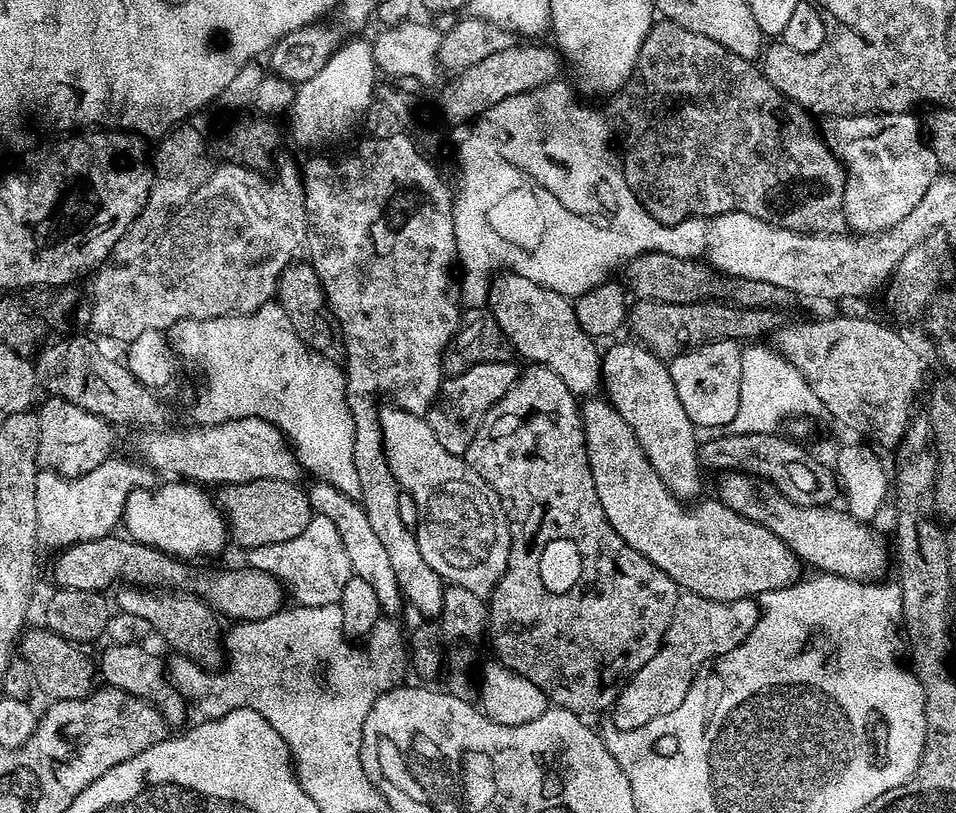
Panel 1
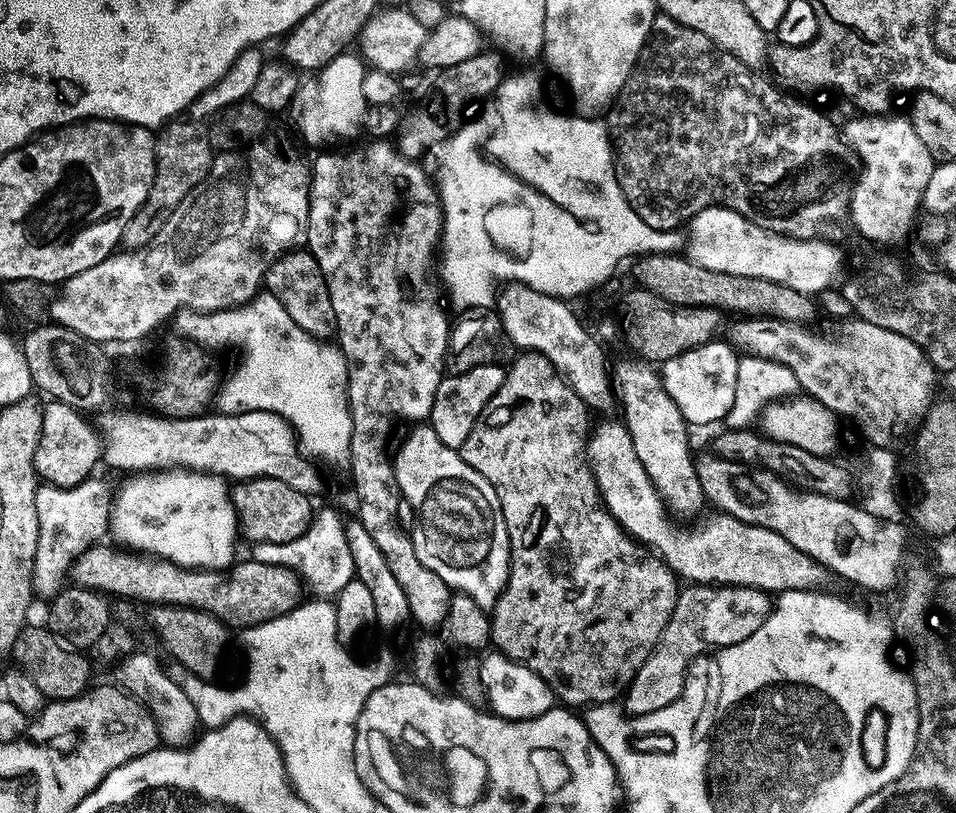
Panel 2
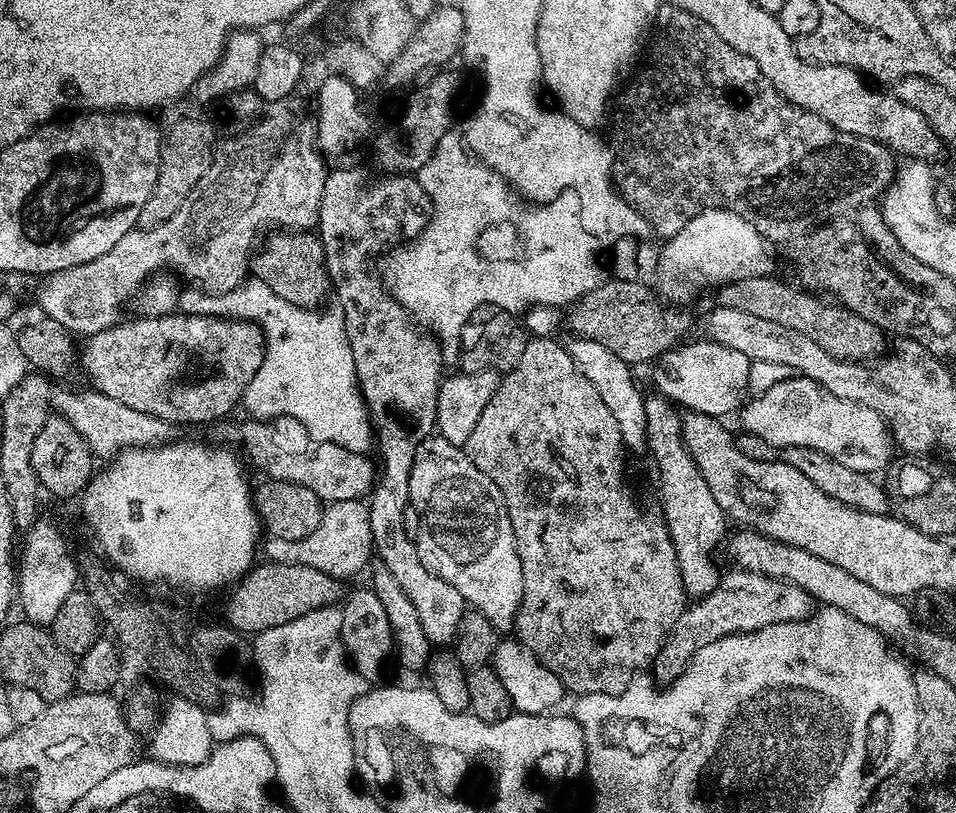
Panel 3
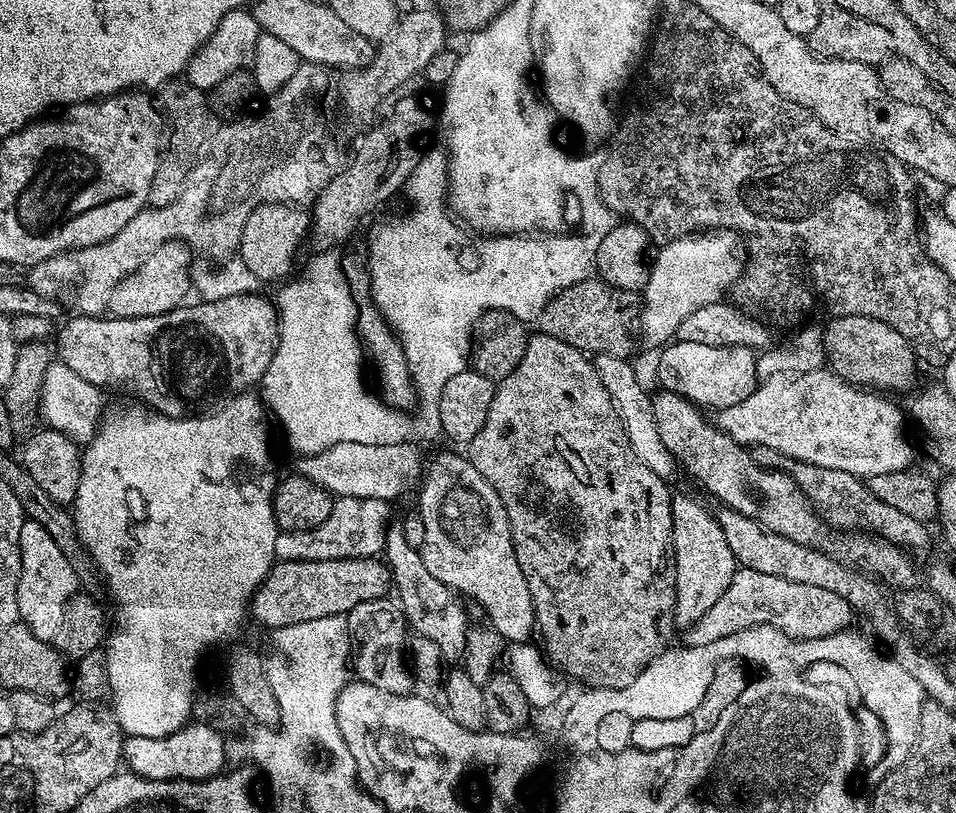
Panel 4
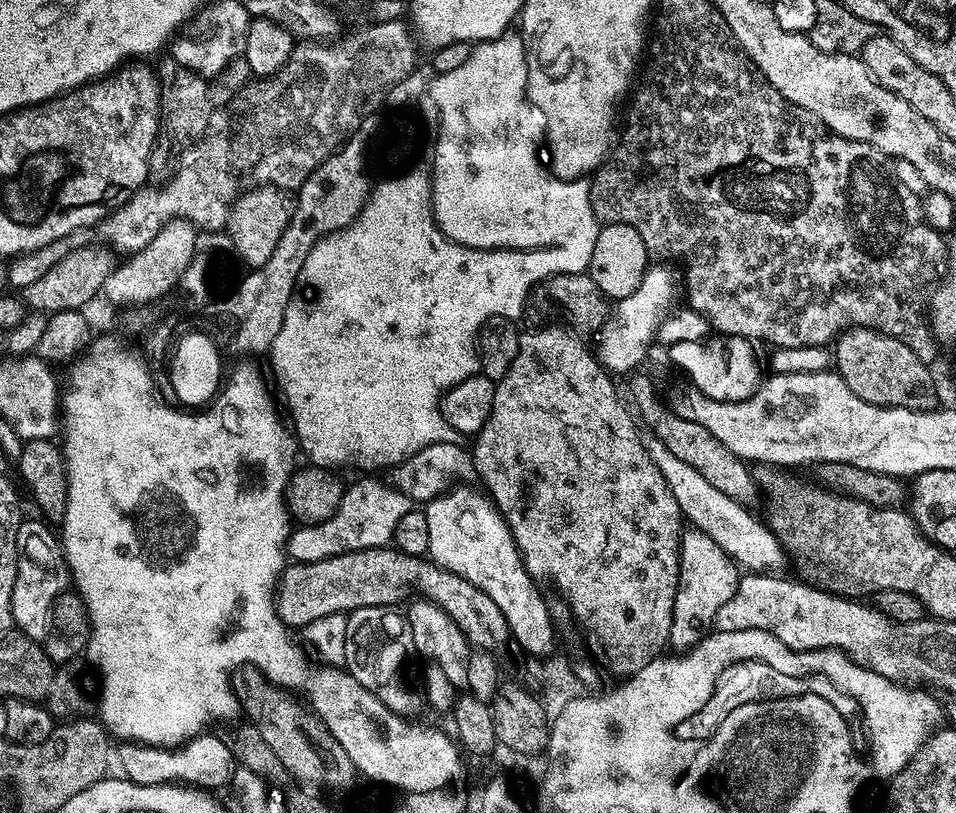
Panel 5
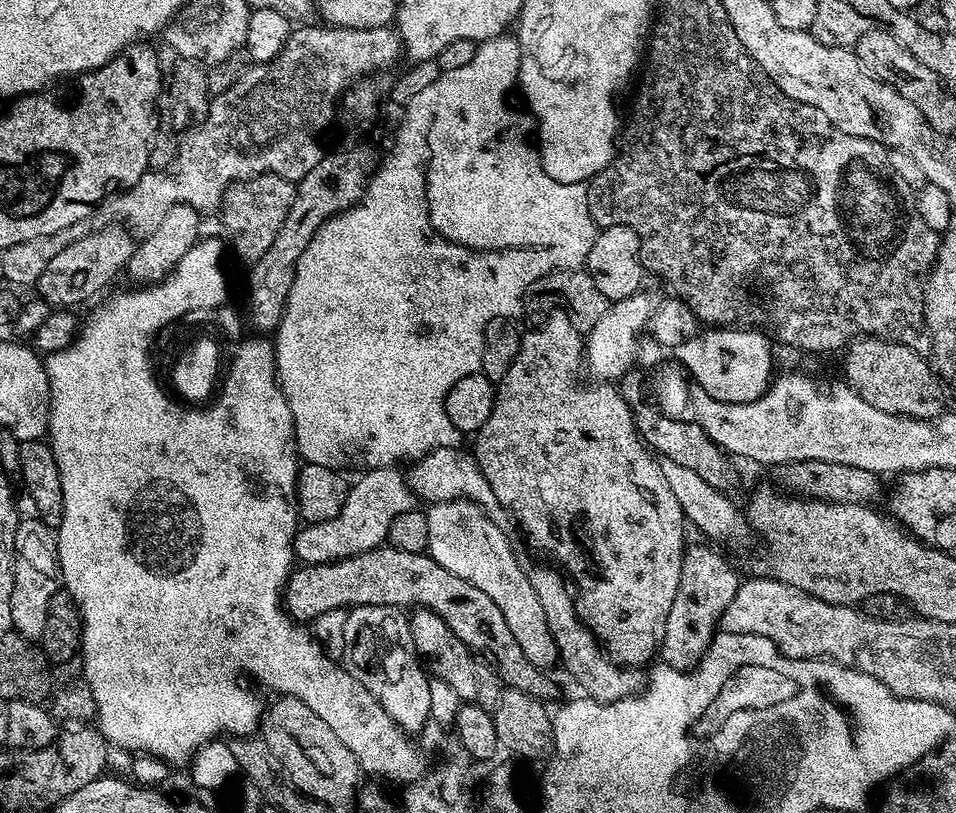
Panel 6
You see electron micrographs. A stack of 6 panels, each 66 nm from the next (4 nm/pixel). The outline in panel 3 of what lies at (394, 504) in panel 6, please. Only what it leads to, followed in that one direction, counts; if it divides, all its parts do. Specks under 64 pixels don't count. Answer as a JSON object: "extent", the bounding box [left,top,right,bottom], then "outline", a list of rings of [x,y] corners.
{"extent":[262,500,373,578],"outline":[[[347,500],[334,502],[325,507],[318,530],[314,534],[306,534],[306,538],[291,540],[290,538],[274,538],[268,536],[263,541],[262,552],[273,564],[301,564],[314,570],[322,570],[322,574],[343,578],[360,572],[369,563],[368,555],[373,555],[372,535],[370,534],[370,514],[368,504],[364,500]]]}

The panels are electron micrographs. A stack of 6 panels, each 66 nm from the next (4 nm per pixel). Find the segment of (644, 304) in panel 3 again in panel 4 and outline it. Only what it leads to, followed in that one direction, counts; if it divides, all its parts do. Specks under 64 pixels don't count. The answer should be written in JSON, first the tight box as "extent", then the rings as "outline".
{"extent":[538,278,642,357],"outline":[[[589,278],[562,290],[548,301],[538,317],[539,331],[564,340],[585,354],[604,353],[631,357],[642,300],[635,292],[612,288],[599,278]]]}

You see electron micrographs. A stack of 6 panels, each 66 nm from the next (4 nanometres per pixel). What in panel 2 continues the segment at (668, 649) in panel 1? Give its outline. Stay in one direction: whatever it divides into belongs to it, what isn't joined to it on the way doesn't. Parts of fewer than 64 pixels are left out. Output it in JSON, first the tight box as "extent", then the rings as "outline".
{"extent":[626,586,770,714],"outline":[[[688,586],[681,591],[674,614],[662,634],[656,651],[638,670],[626,689],[626,708],[632,714],[648,714],[670,706],[682,694],[684,679],[703,652],[711,653],[726,646],[734,646],[758,626],[762,626],[770,613],[769,593],[742,586]]]}

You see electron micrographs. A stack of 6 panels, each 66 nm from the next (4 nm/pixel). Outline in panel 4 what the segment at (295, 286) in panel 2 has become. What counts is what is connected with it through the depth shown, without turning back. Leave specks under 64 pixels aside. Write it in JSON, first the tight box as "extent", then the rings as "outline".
{"extent":[238,204,310,282],"outline":[[[260,204],[246,218],[246,226],[242,226],[238,259],[246,262],[246,270],[250,270],[258,282],[283,281],[283,276],[291,270],[296,260],[296,251],[300,243],[305,243],[310,230],[309,217],[300,212],[303,211],[291,204]]]}

